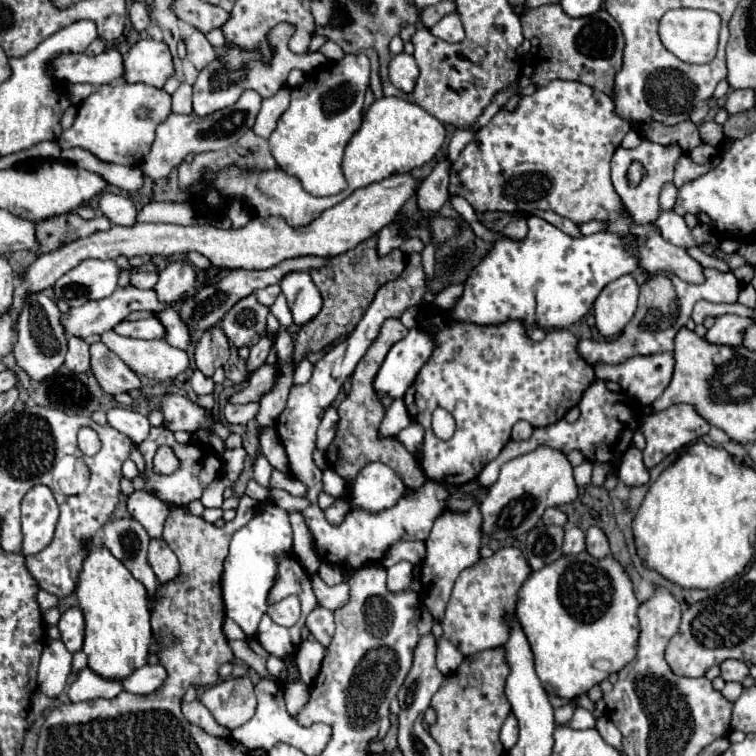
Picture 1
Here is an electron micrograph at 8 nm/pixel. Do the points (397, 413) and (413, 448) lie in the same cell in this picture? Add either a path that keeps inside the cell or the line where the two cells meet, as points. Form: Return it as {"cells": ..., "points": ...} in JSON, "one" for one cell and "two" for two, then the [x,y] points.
{"cells":"two","points":[[396,437],[404,428],[407,428],[413,421]]}

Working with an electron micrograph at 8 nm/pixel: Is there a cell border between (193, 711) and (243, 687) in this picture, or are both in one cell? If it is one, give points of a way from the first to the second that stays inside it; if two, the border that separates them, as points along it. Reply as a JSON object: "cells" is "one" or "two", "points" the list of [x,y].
{"cells":"two","points":[[199,698],[202,704],[210,710],[214,720],[220,726],[225,726],[231,731]]}

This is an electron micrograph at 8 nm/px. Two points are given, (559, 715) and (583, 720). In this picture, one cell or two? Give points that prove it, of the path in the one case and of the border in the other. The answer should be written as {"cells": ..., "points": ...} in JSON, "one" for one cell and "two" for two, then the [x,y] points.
{"cells":"two","points":[[569,726],[572,716],[574,715],[574,710],[578,707],[578,705]]}

